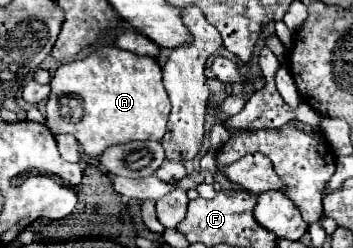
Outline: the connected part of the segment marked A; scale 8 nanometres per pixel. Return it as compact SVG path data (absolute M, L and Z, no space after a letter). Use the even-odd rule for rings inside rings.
M102 47L82 61L70 61L56 69L46 103L46 125L54 135L70 133L90 157L100 157L108 147L128 141L160 141L166 133L170 99L162 85L162 69L152 57L140 57L120 47Z

